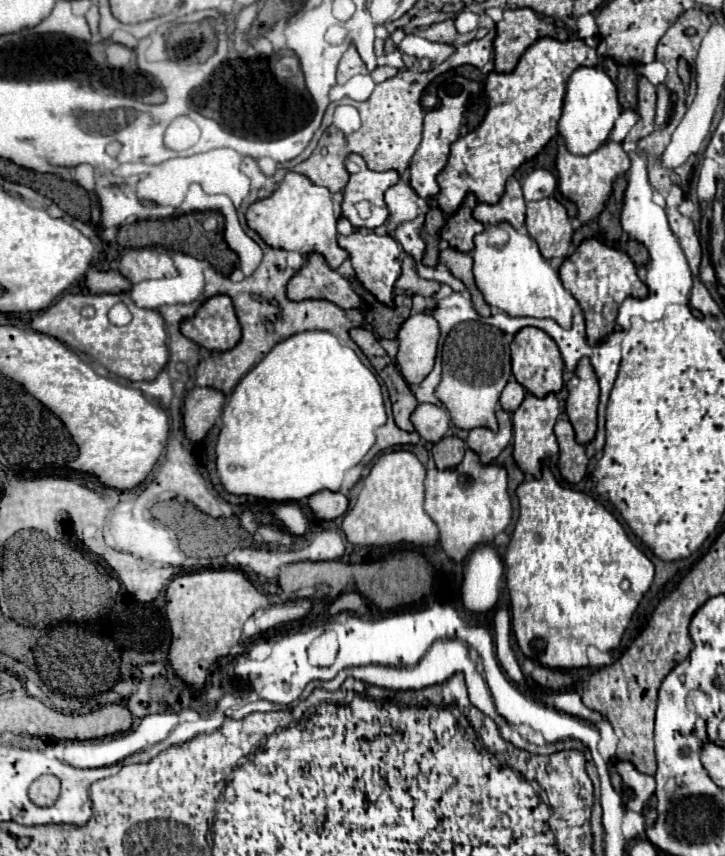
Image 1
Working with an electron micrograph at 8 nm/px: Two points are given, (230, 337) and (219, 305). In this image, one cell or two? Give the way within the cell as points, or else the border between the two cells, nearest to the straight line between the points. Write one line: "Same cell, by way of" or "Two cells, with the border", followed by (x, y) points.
Same cell, by way of (232, 333)

